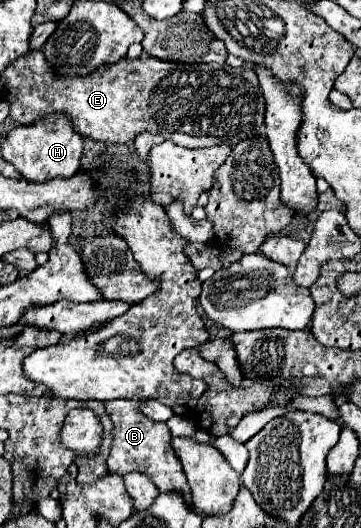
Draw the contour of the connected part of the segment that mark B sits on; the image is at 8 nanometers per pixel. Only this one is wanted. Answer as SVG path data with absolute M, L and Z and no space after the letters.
M112 400L104 402L106 412L114 422L114 442L112 442L112 452L108 456L108 468L114 474L128 474L128 472L144 472L146 476L152 478L156 488L160 492L166 490L178 490L186 496L186 502L192 504L190 500L190 488L182 470L182 464L178 456L174 454L170 446L170 430L166 422L154 422L146 414L140 412L140 404L146 400Z

